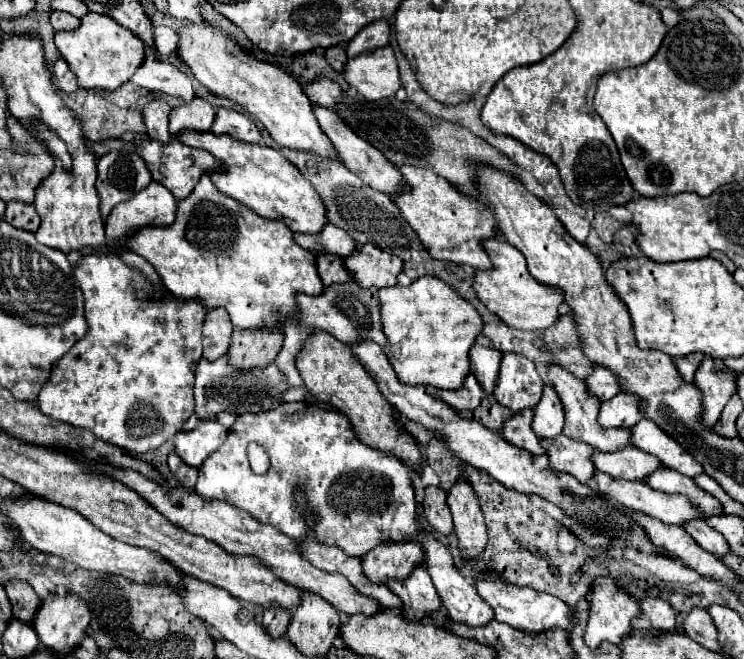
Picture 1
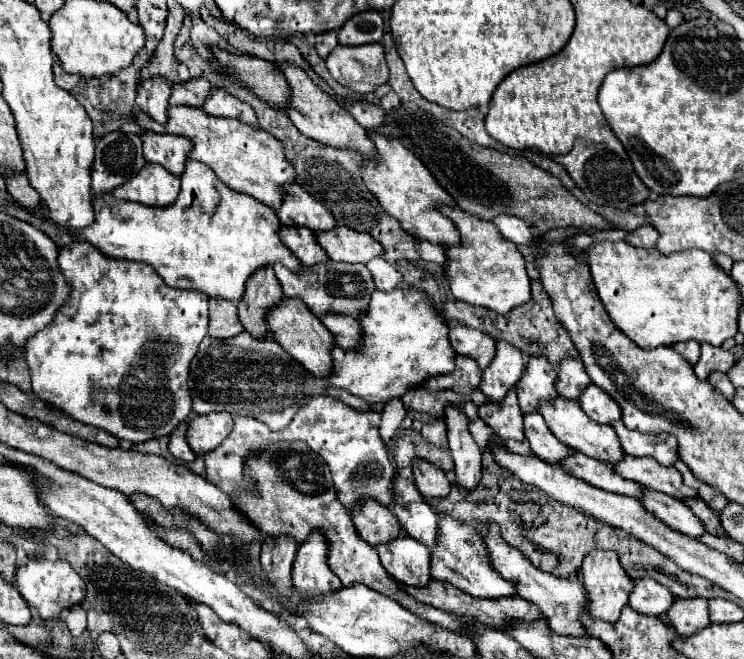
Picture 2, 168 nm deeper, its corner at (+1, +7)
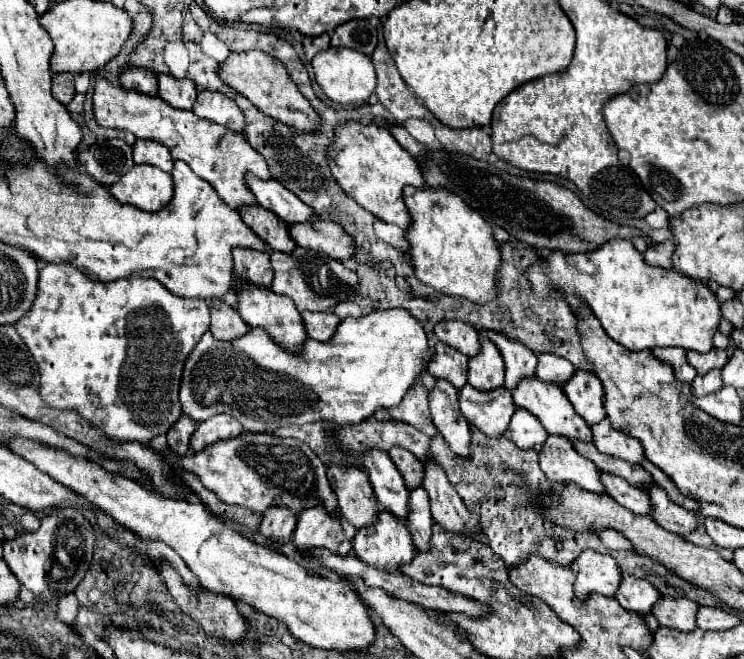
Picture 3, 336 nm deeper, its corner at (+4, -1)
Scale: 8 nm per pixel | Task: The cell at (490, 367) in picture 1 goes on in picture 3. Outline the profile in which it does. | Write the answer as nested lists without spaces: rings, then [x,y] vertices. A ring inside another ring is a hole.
[[[440,322],[436,328],[434,328],[436,336],[440,342],[448,344],[450,348],[456,348],[458,352],[466,354],[466,356],[476,356],[480,352],[480,340],[478,340],[478,330],[470,324],[464,324],[464,322]]]

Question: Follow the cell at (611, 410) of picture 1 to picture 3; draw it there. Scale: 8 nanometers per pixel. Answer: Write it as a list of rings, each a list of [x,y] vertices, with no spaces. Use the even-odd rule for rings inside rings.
[[[578,370],[564,384],[564,392],[568,400],[572,402],[572,406],[576,408],[576,412],[580,414],[580,418],[584,418],[590,426],[606,418],[604,404],[602,404],[604,390],[602,390],[600,380],[592,372]]]

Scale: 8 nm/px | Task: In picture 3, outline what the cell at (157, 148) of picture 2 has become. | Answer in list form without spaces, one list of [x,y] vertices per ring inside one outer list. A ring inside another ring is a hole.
[[[136,140],[136,144],[132,148],[134,148],[136,164],[152,164],[164,172],[172,172],[174,160],[172,160],[168,148],[164,148],[164,144],[156,144],[154,140]]]

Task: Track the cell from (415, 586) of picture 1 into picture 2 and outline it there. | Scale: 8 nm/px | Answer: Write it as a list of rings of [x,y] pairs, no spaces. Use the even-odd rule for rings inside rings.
[[[399,536],[389,544],[381,544],[377,552],[393,580],[409,586],[423,586],[431,580],[429,548],[411,536]]]

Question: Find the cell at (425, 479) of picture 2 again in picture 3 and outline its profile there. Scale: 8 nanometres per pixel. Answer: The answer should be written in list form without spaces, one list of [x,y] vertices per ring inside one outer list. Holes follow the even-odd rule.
[[[392,448],[390,458],[396,464],[396,468],[400,470],[400,474],[404,476],[404,482],[406,482],[408,490],[422,486],[424,464],[420,460],[416,460],[416,456],[412,456],[412,452],[408,452],[404,448]]]

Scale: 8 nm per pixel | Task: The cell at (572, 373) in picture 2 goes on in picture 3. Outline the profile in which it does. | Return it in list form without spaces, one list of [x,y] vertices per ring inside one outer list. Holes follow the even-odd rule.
[[[540,354],[540,356],[538,356],[536,376],[538,376],[542,382],[562,386],[562,384],[566,384],[566,382],[574,376],[574,366],[572,366],[568,360],[560,358],[560,356]]]

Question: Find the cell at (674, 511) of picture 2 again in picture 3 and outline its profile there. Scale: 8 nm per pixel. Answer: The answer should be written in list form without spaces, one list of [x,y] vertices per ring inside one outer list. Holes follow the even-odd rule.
[[[600,472],[602,484],[606,486],[606,492],[624,508],[636,512],[638,516],[652,516],[652,504],[650,504],[650,496],[646,496],[646,492],[642,492],[640,488],[634,488],[630,484],[626,484],[626,480]]]

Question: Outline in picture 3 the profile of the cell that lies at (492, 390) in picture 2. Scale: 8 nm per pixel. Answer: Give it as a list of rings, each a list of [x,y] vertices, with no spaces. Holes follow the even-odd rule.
[[[480,336],[482,350],[476,358],[470,358],[468,364],[468,382],[480,390],[480,392],[490,392],[494,388],[504,386],[504,360],[500,356],[500,350],[492,340],[486,336]]]

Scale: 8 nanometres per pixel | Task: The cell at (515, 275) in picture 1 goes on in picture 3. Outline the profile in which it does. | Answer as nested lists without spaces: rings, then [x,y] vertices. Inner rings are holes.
[[[406,186],[404,202],[414,220],[406,238],[410,242],[408,256],[416,268],[416,276],[446,296],[460,296],[474,304],[492,302],[498,296],[496,280],[502,256],[492,228],[484,218],[478,212],[472,212],[460,196],[454,196],[444,188]]]

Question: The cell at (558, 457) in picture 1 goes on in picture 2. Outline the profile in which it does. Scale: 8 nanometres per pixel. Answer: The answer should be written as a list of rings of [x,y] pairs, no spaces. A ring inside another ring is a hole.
[[[531,412],[523,416],[523,430],[525,430],[525,438],[531,444],[531,450],[547,460],[547,462],[555,462],[559,464],[563,460],[563,456],[571,454],[571,448],[567,448],[563,442],[555,440],[555,436],[551,436],[551,430],[547,428],[543,416],[539,416],[539,412]]]

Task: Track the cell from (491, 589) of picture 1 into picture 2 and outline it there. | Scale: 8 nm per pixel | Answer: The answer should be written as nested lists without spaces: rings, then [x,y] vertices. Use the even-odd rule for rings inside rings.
[[[449,514],[437,516],[439,534],[435,540],[435,546],[431,548],[431,578],[443,580],[453,584],[455,588],[477,596],[477,598],[499,598],[499,596],[515,596],[515,584],[509,580],[503,580],[491,564],[487,564],[487,554],[483,548],[483,542],[473,532],[473,526],[467,526]]]

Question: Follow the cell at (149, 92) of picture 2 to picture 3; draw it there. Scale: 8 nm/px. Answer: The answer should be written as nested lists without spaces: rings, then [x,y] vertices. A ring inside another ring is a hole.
[[[128,66],[120,74],[120,82],[122,82],[122,88],[126,88],[126,90],[136,90],[136,92],[150,94],[150,96],[158,94],[156,74],[150,72],[150,70],[144,70],[144,68],[132,68],[132,66]]]

